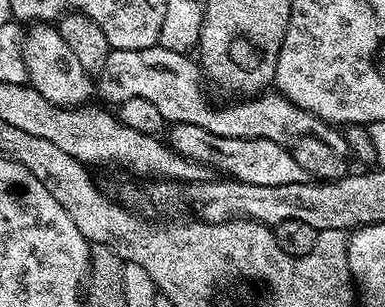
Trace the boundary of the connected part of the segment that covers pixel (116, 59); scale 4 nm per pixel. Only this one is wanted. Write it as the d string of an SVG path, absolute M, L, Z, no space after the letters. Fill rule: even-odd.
M157 44L147 49L111 49L104 68L97 74L96 89L100 97L102 93L103 99L111 103L124 99L148 99L148 103L154 104L168 123L204 127L204 131L224 135L228 139L272 139L273 142L288 145L301 137L313 136L321 138L337 153L347 154L346 137L341 130L312 116L282 94L267 91L257 97L235 100L235 105L213 105L212 102L206 101L206 89L202 86L202 81L204 82L204 74L193 56L168 50Z

